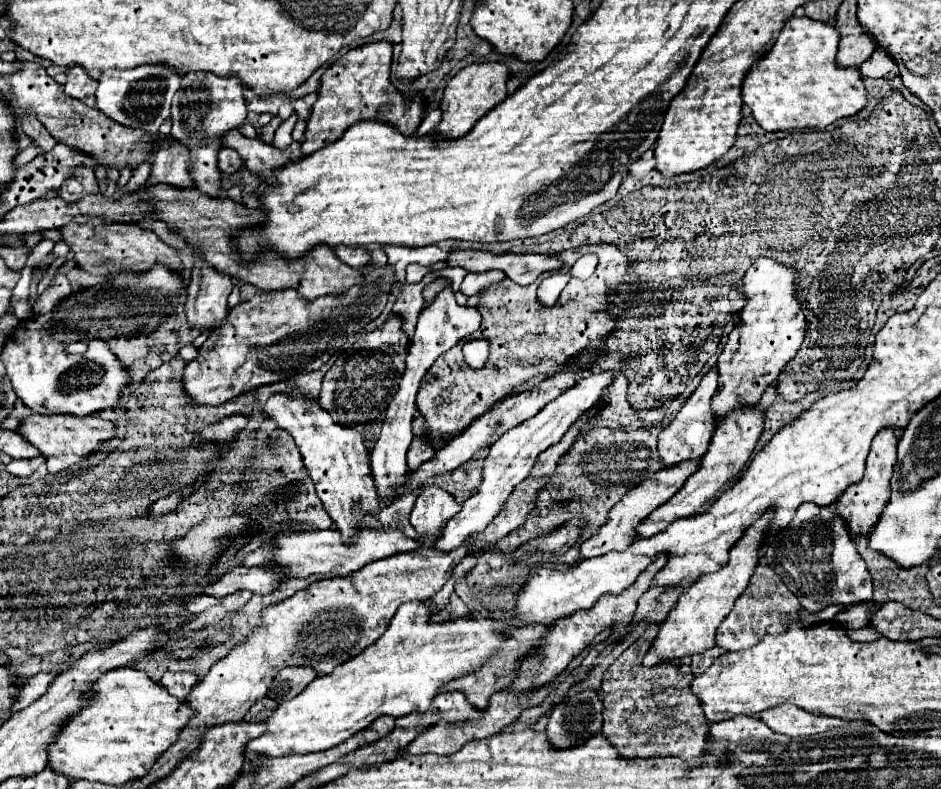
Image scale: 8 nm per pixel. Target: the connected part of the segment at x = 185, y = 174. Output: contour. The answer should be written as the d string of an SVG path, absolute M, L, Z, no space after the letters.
M175 144L173 150L169 150L169 146L163 146L155 152L151 178L147 182L191 188L193 180L189 176L189 164L191 164L191 152L185 144Z

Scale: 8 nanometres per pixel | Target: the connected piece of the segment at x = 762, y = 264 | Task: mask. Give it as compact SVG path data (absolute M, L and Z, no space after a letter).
M759 256L745 272L743 292L745 292L747 304L739 312L739 322L731 330L729 340L717 360L719 388L717 388L711 404L713 404L713 412L719 412L719 420L725 416L725 412L735 408L737 404L757 404L761 394L765 392L765 388L777 380L779 372L801 348L801 342L803 342L803 336L807 330L807 320L805 320L805 314L801 312L801 302L799 302L799 296L795 290L797 276L799 276L797 268L785 266L785 264L781 264L773 258L765 258L765 256Z

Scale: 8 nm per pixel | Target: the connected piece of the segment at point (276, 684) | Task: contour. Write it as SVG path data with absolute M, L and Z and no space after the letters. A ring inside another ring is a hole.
M287 666L275 676L267 696L275 698L277 702L291 700L299 692L303 692L305 686L311 680L315 680L315 676L317 676L317 672L313 668L309 668L309 666Z

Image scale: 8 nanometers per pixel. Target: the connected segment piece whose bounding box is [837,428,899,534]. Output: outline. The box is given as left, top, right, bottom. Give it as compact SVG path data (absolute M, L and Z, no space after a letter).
M883 428L879 430L879 434L873 438L869 456L867 456L867 466L865 466L865 474L859 482L851 484L837 500L837 514L849 524L853 534L867 534L873 530L873 524L879 520L885 500L889 498L889 484L891 484L891 474L893 474L893 466L897 462L897 444L899 444L899 436L893 428Z

